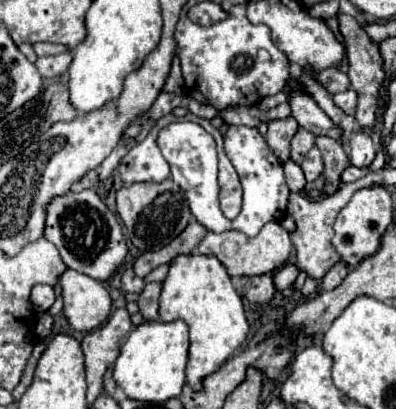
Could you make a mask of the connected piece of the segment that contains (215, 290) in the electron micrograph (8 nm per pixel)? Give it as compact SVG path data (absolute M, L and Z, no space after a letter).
M203 254L177 256L171 262L169 276L163 282L159 298L159 314L163 322L183 320L189 326L191 348L187 362L187 384L193 390L203 388L203 378L227 362L227 358L245 342L249 330L243 300L231 284L227 270L217 258Z

